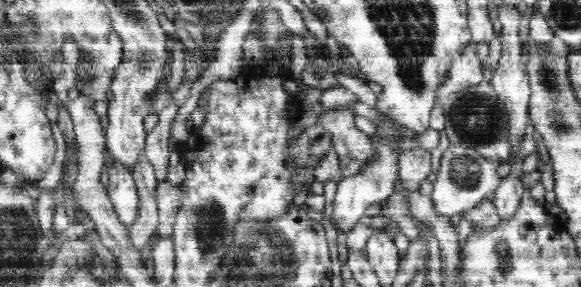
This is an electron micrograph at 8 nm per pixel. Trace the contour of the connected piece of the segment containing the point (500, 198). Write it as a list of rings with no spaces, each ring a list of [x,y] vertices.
[[[522,163],[515,164],[509,175],[500,180],[500,184],[495,190],[492,201],[501,222],[512,217],[520,207],[522,195],[526,190],[520,178],[523,173]]]

